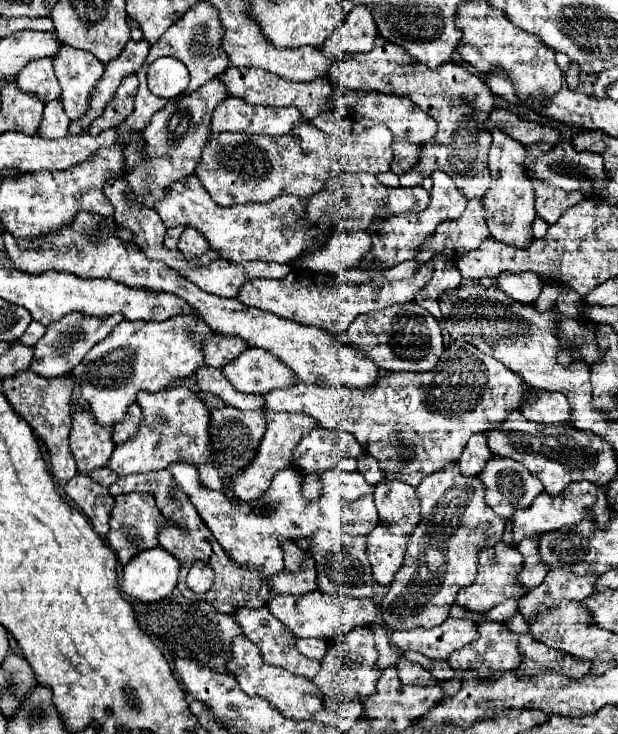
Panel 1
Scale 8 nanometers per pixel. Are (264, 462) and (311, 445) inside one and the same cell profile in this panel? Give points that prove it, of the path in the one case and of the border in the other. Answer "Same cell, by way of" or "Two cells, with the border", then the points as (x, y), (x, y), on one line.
Two cells, with the border (299, 467), (292, 458), (292, 454), (301, 442), (301, 439), (307, 436), (313, 429), (316, 429), (317, 426)

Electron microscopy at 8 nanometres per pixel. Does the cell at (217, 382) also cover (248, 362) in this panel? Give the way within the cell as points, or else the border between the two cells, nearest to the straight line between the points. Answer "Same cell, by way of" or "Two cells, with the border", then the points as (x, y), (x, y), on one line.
Two cells, with the border (222, 370), (223, 373), (227, 376), (227, 379), (232, 383), (232, 386), (235, 387), (237, 391), (251, 395), (263, 396)

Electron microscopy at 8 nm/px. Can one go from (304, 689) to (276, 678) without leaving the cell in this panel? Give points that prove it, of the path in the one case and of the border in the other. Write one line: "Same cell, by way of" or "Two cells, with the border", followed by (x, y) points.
Same cell, by way of (290, 682)

